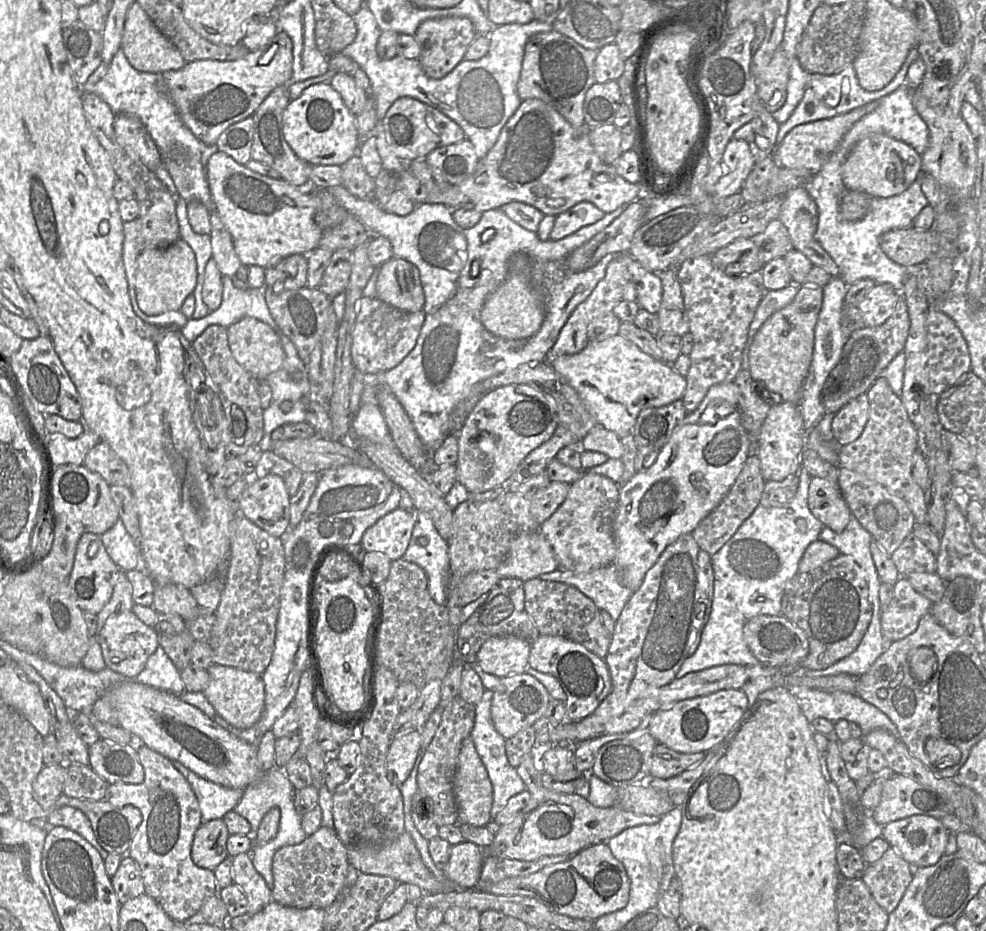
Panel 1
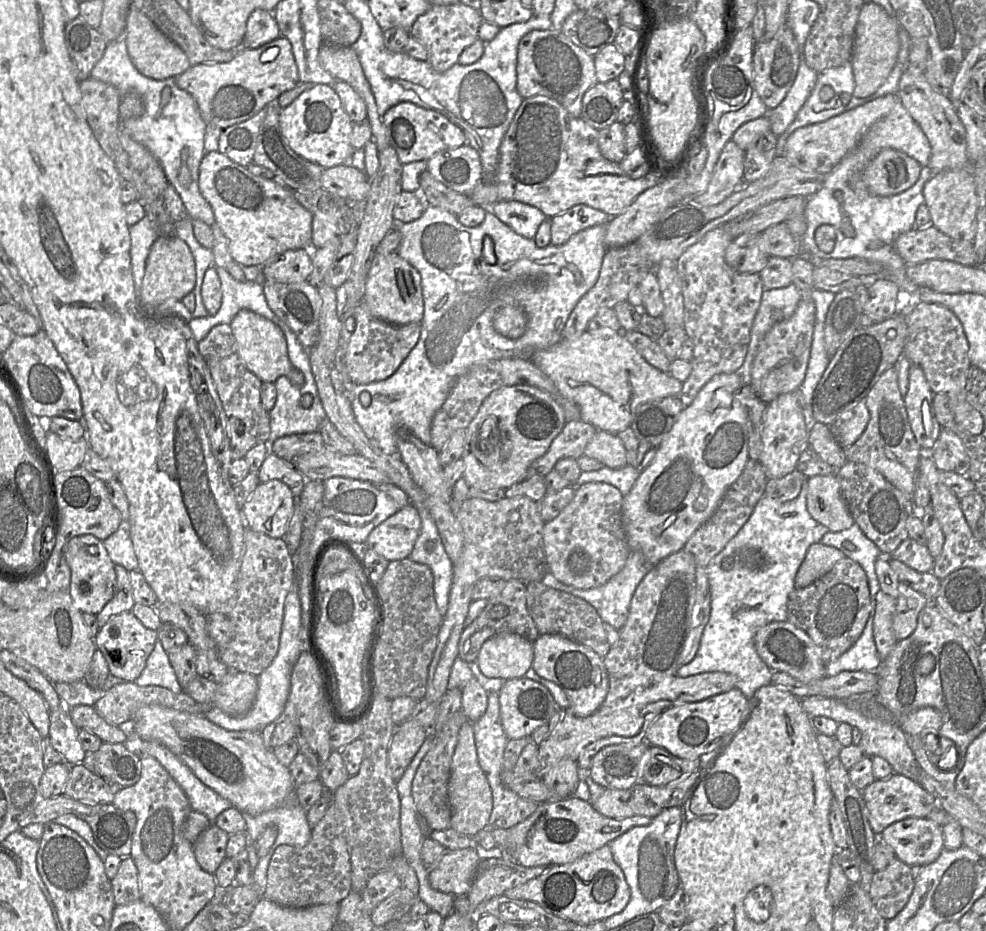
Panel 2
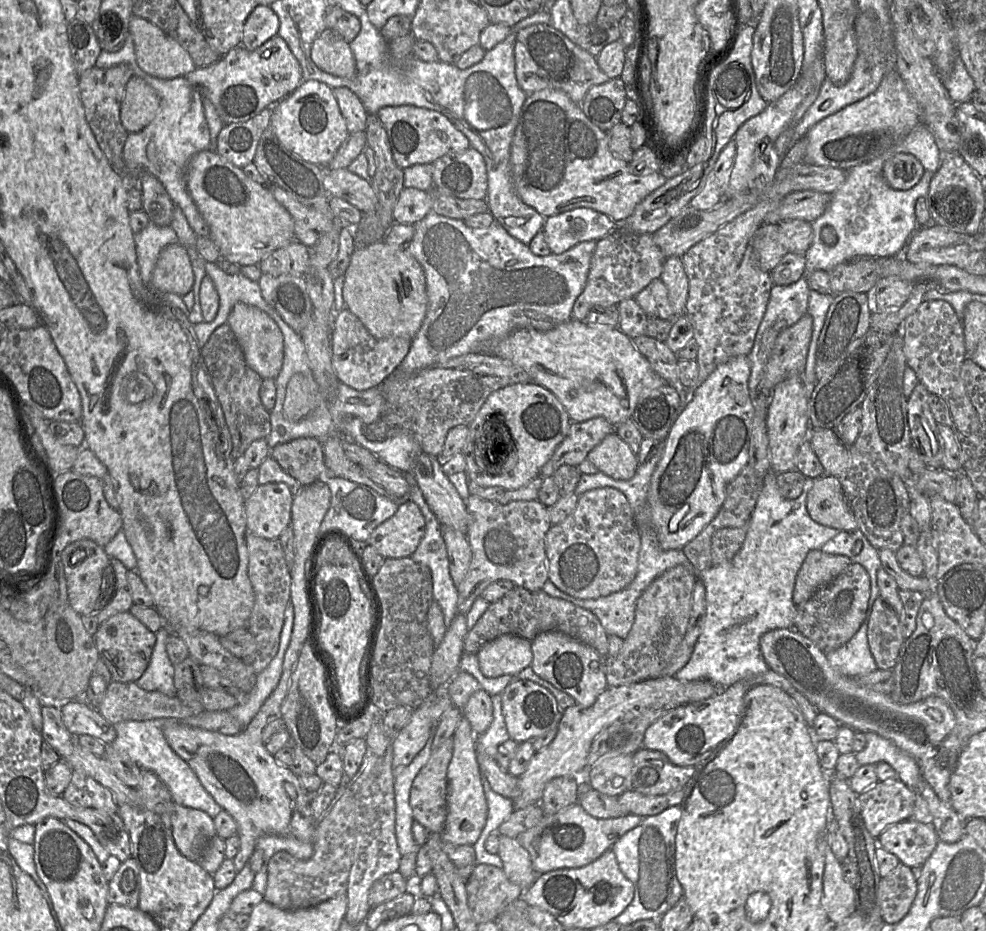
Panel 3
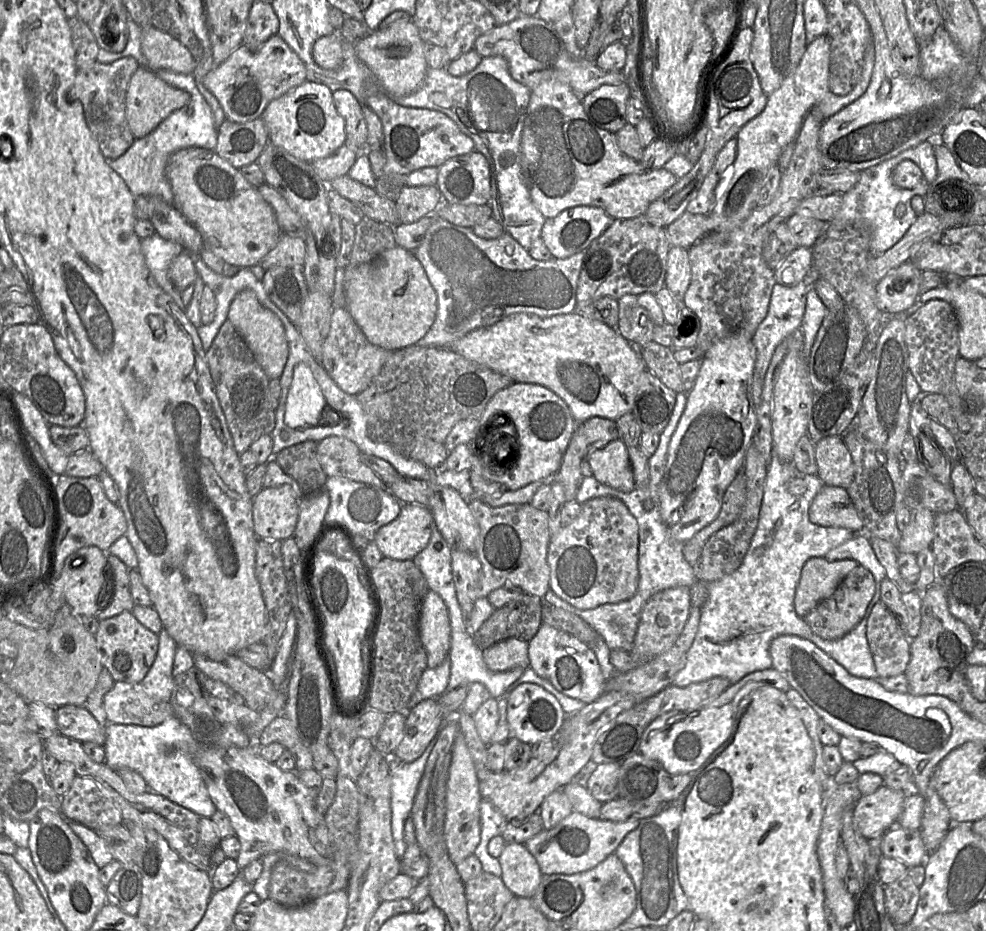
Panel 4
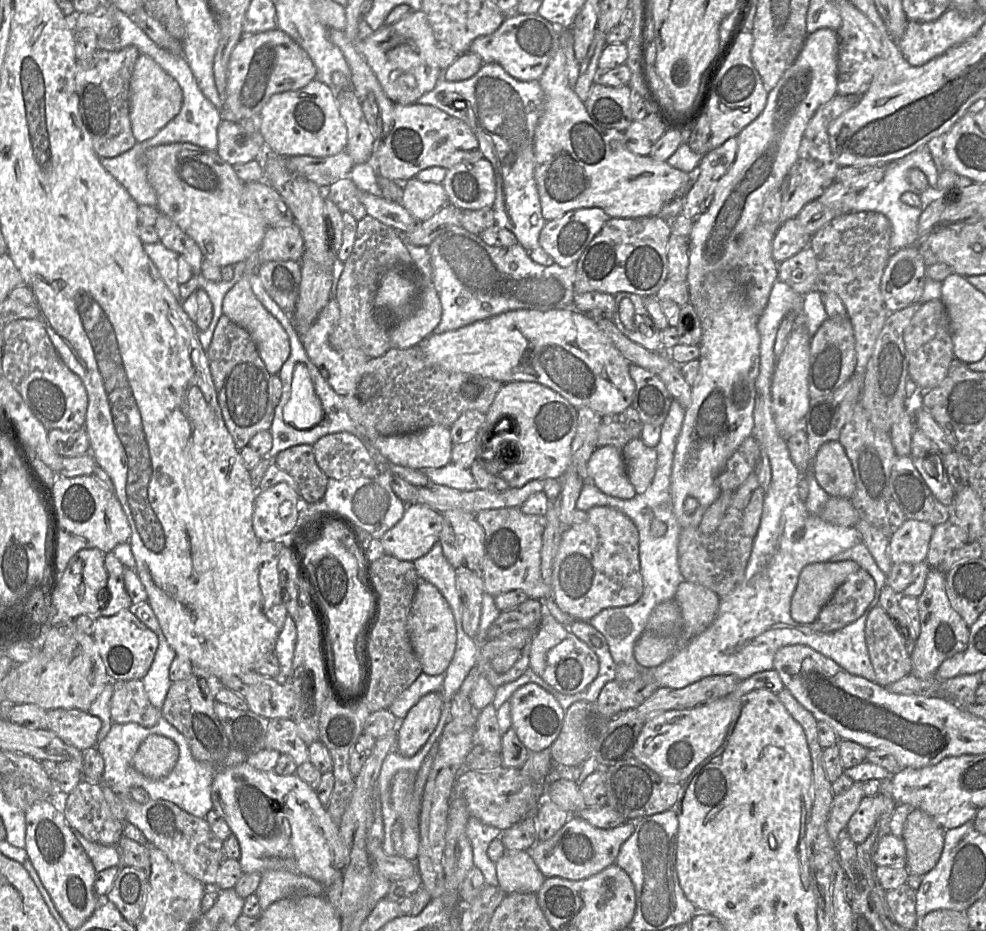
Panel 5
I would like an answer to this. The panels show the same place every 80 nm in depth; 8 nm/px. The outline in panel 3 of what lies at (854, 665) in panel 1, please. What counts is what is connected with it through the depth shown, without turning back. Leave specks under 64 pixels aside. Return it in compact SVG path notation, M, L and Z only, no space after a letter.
M866 613L856 634L841 647L826 653L829 664L847 677L865 675L878 668L868 644L869 618Z

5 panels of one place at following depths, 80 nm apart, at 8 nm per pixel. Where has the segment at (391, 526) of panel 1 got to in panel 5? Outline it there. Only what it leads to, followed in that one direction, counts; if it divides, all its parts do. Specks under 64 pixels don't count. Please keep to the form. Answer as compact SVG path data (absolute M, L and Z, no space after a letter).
M420 503L407 504L401 520L384 533L380 541L385 554L402 561L414 562L426 555L439 541L442 525L443 515L440 512Z

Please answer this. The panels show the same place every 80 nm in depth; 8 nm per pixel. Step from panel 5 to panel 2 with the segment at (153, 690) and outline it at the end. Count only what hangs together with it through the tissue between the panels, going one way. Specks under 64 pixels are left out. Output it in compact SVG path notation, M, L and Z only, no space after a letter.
M159 639L147 659L144 670L134 683L139 686L160 686L173 693L183 692L171 666L168 652L164 650Z

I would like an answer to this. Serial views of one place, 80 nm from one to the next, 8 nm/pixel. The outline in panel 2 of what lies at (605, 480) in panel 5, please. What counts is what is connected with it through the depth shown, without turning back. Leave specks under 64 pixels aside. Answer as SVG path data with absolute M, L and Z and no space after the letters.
M597 430L587 443L583 455L612 469L620 469L627 465L626 449L617 433Z

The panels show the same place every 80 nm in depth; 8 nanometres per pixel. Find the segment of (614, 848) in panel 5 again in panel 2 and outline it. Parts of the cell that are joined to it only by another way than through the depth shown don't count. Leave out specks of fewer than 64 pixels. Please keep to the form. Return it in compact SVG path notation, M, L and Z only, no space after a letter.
M570 796L558 801L540 803L537 809L524 821L506 830L511 838L511 859L525 867L559 866L579 859L628 831L634 826L650 824L652 818L646 816L632 816L613 819L597 812L589 801Z

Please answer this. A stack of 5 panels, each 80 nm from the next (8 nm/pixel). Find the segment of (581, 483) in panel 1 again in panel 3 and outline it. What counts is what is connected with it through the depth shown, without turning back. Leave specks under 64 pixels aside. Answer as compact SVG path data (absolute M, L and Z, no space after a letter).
M611 487L589 490L578 497L575 510L546 534L548 578L562 592L578 599L596 599L627 587L638 569L640 533L625 495Z

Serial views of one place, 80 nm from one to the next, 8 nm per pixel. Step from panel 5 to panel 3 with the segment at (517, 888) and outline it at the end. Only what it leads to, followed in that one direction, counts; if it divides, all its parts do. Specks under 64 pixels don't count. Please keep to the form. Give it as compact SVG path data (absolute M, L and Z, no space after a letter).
M499 835L498 856L503 863L507 878L523 890L536 880L535 872L528 852L515 838Z

